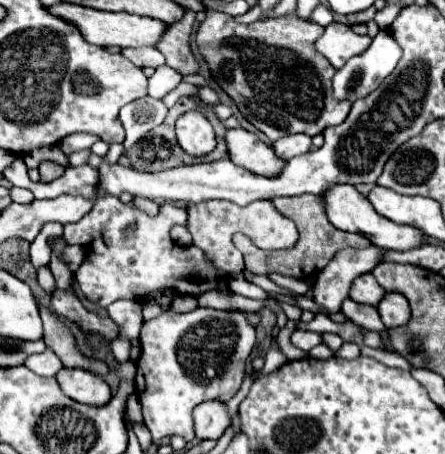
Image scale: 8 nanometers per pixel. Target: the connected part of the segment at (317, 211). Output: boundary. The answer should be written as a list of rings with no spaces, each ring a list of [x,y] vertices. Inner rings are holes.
[[[295,195],[295,197],[275,197],[271,203],[281,211],[281,215],[289,217],[299,231],[299,239],[295,247],[291,249],[279,249],[279,251],[257,251],[257,247],[247,237],[237,237],[235,247],[245,257],[245,269],[249,269],[255,275],[267,275],[267,273],[281,273],[295,279],[307,279],[315,273],[319,273],[341,249],[365,249],[365,237],[357,233],[345,233],[333,227],[327,219],[323,199],[317,195]]]

